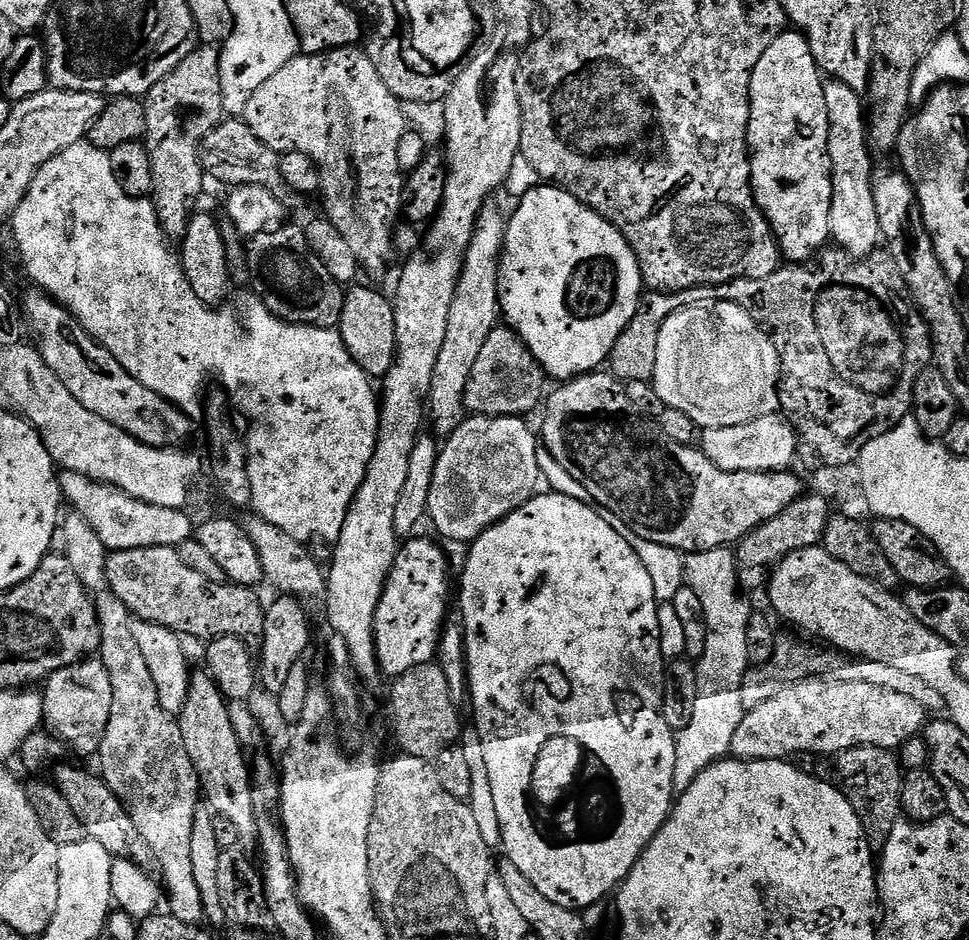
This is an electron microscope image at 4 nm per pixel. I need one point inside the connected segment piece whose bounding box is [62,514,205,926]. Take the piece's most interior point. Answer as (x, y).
(143, 761)

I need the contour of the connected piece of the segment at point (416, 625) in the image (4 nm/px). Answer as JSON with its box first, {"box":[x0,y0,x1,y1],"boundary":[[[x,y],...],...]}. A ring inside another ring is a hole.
{"box":[376,539,449,678],"boundary":[[[405,539],[399,545],[376,611],[376,662],[388,678],[433,663],[440,634],[449,619],[448,560],[438,545],[416,539]]]}

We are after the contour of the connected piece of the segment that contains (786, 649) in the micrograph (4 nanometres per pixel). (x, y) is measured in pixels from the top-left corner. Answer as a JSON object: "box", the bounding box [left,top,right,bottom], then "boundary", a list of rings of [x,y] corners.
{"box":[740,636,946,716],"boundary":[[[784,636],[777,639],[774,654],[766,664],[749,667],[748,672],[744,675],[740,687],[742,706],[746,712],[752,710],[762,702],[770,700],[777,689],[813,677],[823,677],[829,682],[842,682],[846,685],[850,682],[862,682],[887,688],[892,692],[913,698],[927,713],[934,716],[943,715],[946,710],[942,694],[939,694],[938,690],[932,689],[922,678],[915,677],[914,674],[903,673],[902,670],[886,666],[885,663],[874,663],[861,657],[853,657],[837,649],[818,650],[794,638],[784,638]]]}

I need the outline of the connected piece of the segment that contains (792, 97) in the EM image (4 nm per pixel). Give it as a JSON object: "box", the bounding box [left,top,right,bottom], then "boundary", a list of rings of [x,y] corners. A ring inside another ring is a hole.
{"box":[748,30,832,262],"boundary":[[[785,30],[778,38],[774,38],[770,50],[766,50],[766,54],[762,54],[762,58],[758,58],[758,66],[753,75],[751,90],[748,95],[749,100],[752,101],[750,122],[748,123],[748,142],[752,161],[752,190],[756,193],[756,205],[760,207],[764,217],[768,219],[768,224],[772,227],[772,232],[776,236],[776,243],[780,245],[783,259],[788,262],[808,262],[810,261],[808,259],[813,255],[812,260],[825,247],[823,244],[829,243],[832,235],[832,219],[830,218],[830,210],[832,209],[832,159],[828,153],[830,118],[828,117],[826,94],[824,93],[825,83],[825,73],[822,71],[820,63],[814,58],[812,46],[807,36],[799,30]]]}

